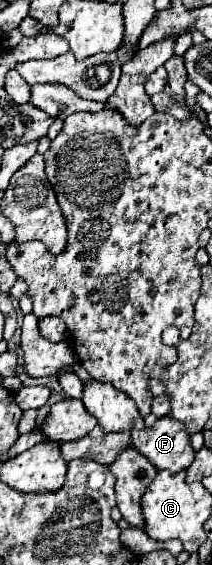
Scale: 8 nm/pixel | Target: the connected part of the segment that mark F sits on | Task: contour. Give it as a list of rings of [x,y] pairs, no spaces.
[[[171,416],[159,418],[153,426],[143,428],[143,430],[133,430],[133,444],[135,450],[139,450],[159,472],[169,470],[169,472],[179,472],[185,470],[195,456],[195,450],[191,446],[191,436],[185,432],[185,426],[179,420],[173,420]]]

